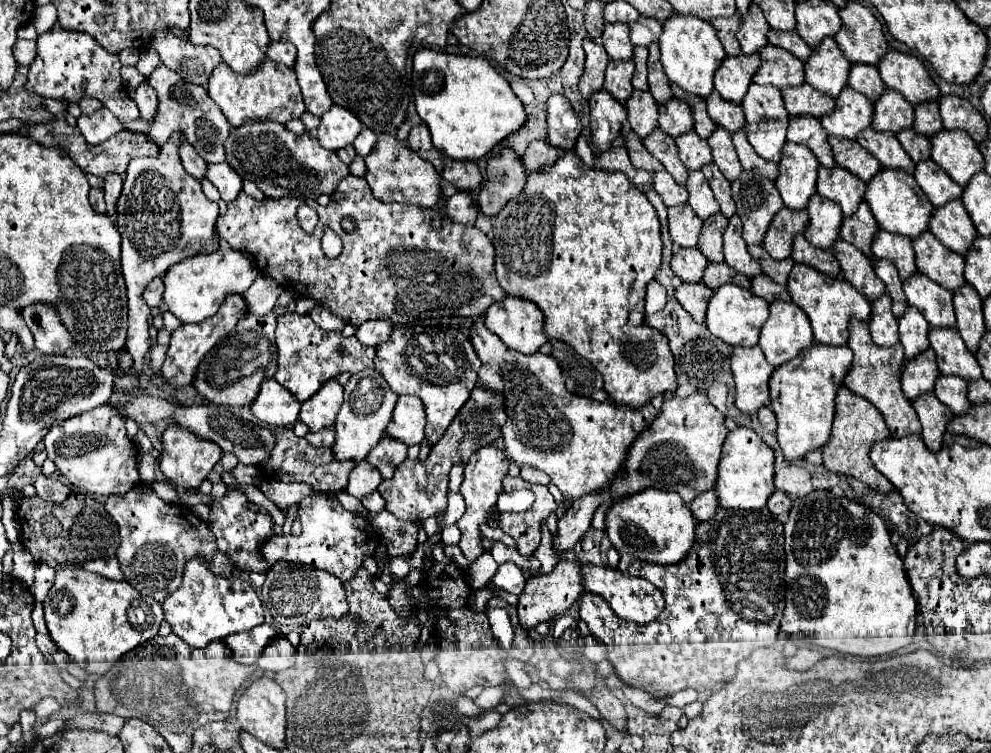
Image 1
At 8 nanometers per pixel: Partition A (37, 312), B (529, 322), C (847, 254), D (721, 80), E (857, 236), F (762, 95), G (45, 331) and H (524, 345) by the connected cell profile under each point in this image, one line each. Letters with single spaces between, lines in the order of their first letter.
A G
B H
C
D
E
F

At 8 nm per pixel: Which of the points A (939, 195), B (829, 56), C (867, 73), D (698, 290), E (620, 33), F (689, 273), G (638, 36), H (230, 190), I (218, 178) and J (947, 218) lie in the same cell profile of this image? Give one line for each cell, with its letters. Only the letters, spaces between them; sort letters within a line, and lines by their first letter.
A
B
C
D
E
F
G
H I
J

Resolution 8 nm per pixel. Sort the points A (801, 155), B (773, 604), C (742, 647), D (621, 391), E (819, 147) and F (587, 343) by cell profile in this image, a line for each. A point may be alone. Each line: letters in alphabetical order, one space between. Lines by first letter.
A
B C
D F
E

